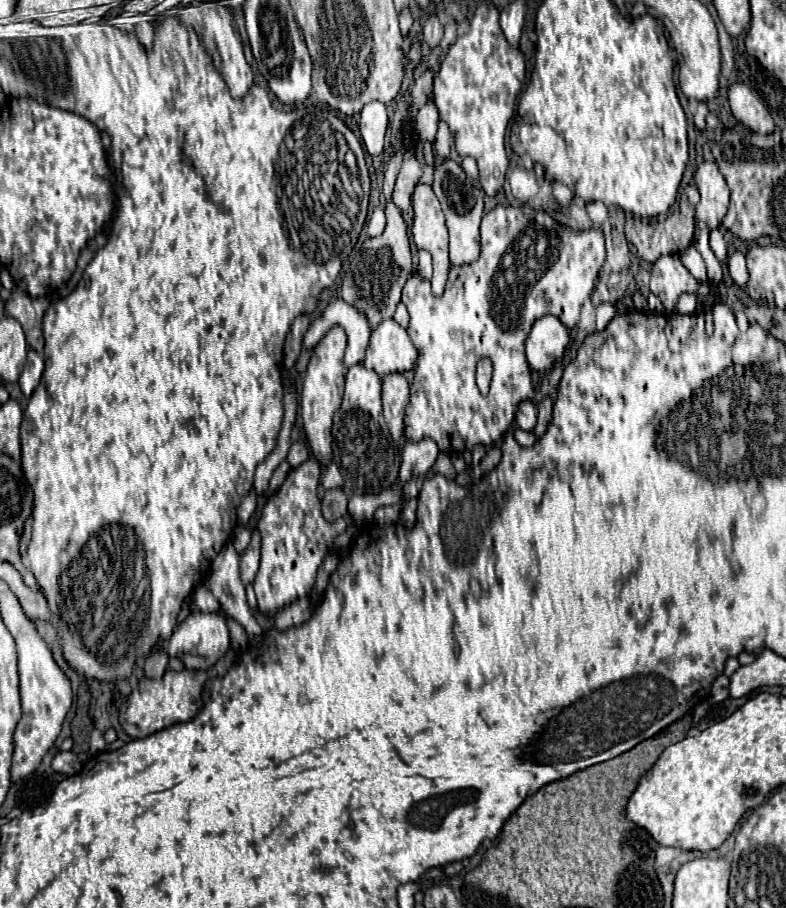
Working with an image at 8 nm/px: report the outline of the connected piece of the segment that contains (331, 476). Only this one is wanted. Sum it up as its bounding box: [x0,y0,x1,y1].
[320,461,344,489]

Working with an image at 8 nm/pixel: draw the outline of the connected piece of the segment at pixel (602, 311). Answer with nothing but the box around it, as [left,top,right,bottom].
[596,303,616,331]

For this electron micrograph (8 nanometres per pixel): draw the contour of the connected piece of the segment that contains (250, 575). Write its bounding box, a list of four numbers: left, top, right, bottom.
[240,531,260,585]

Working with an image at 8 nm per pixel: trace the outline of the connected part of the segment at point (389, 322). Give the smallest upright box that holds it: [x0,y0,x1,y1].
[364,319,418,377]

